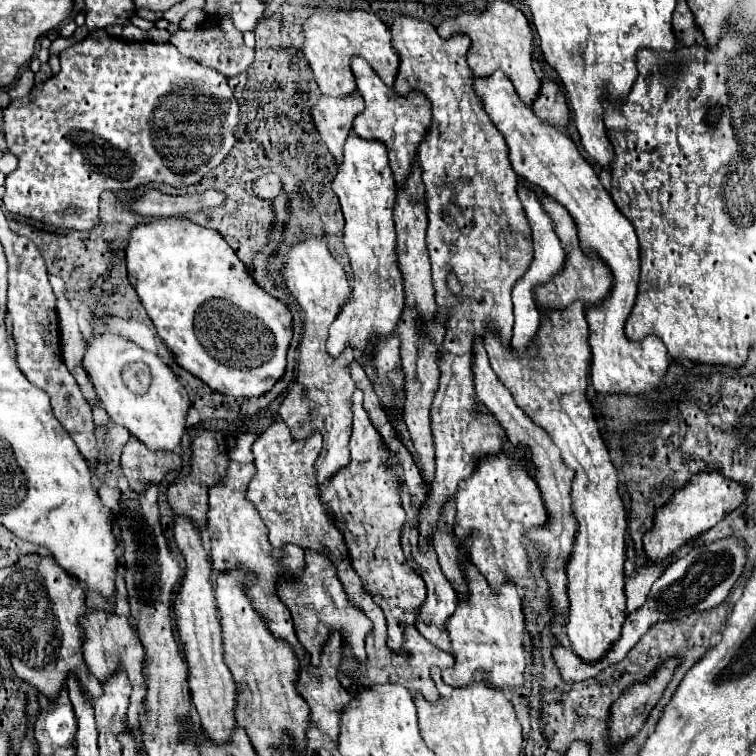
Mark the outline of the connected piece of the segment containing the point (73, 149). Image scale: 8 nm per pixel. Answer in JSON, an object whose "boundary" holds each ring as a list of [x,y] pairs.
{"boundary":[[[87,36],[83,42],[77,42],[69,48],[65,48],[61,54],[61,72],[57,76],[51,76],[45,82],[35,84],[31,94],[23,100],[11,100],[7,108],[3,108],[3,130],[7,136],[7,148],[19,158],[19,166],[15,172],[11,172],[5,180],[5,196],[3,204],[9,212],[33,218],[39,222],[45,222],[55,228],[71,228],[71,230],[91,230],[99,224],[99,194],[103,190],[123,190],[123,188],[137,188],[139,184],[149,184],[149,182],[165,182],[175,188],[189,186],[199,182],[203,176],[207,176],[215,166],[221,164],[221,160],[229,154],[235,142],[235,126],[239,122],[239,106],[237,100],[227,84],[227,78],[215,70],[205,68],[205,80],[203,80],[203,68],[183,56],[173,44],[155,44],[155,42],[129,42],[129,40],[119,40],[111,36]]]}

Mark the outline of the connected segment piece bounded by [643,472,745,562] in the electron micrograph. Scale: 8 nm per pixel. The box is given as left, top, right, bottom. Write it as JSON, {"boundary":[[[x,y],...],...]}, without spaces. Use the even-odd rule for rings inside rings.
{"boundary":[[[707,472],[707,474],[695,476],[691,484],[687,484],[687,488],[677,490],[671,502],[667,502],[663,508],[659,508],[659,512],[655,512],[655,526],[643,538],[645,554],[653,562],[663,560],[667,554],[679,550],[697,534],[715,526],[727,512],[735,510],[743,500],[745,500],[743,486],[723,478],[719,472]]]}

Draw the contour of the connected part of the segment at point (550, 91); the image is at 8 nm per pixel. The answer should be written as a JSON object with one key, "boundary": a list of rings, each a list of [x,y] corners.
{"boundary":[[[545,76],[541,80],[541,90],[539,90],[531,108],[547,124],[567,126],[567,120],[569,120],[567,100],[565,100],[565,94],[561,92],[559,84],[553,78]]]}

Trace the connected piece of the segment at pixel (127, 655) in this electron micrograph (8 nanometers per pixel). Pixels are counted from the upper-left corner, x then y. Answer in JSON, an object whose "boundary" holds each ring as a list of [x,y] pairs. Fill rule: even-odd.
{"boundary":[[[87,610],[85,616],[79,618],[79,626],[83,628],[85,636],[83,636],[83,654],[85,654],[85,662],[89,666],[89,670],[103,682],[107,680],[115,668],[119,664],[125,666],[129,682],[131,682],[131,706],[127,710],[127,722],[131,726],[131,732],[135,732],[141,738],[141,730],[139,730],[139,714],[143,712],[143,696],[145,696],[145,682],[143,682],[143,646],[139,642],[139,636],[135,634],[135,630],[129,626],[129,620],[125,616],[119,616],[115,612],[105,612],[105,610]]]}

